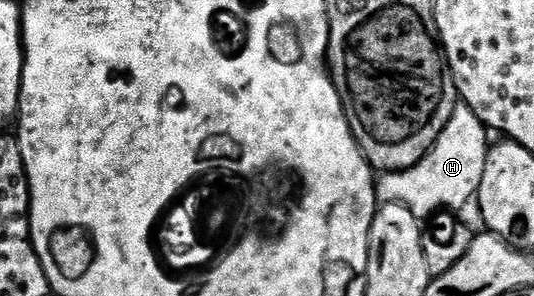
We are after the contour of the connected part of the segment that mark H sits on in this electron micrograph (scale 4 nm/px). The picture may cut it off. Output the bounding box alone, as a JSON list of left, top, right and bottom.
[375,100,489,220]

